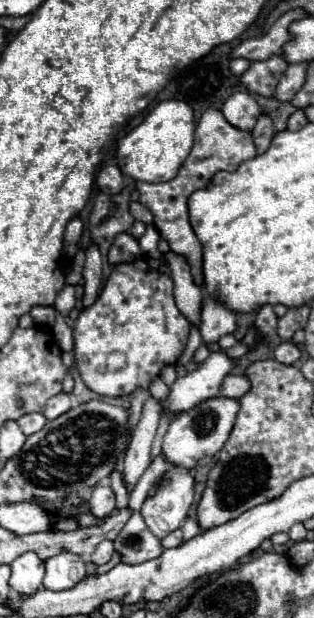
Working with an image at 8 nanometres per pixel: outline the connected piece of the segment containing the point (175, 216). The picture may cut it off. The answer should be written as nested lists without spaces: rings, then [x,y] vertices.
[[[208,109],[208,111],[202,113],[202,117],[198,121],[198,127],[194,131],[192,151],[186,157],[186,161],[182,163],[178,175],[172,181],[166,181],[166,183],[142,183],[142,181],[136,183],[136,187],[140,191],[140,203],[152,211],[154,225],[160,231],[160,235],[168,241],[170,251],[186,257],[198,285],[202,285],[202,245],[196,239],[194,231],[190,229],[186,201],[196,189],[206,187],[216,171],[220,171],[220,169],[234,171],[242,161],[252,159],[254,155],[256,155],[256,149],[254,149],[252,135],[232,127],[220,111]]]

